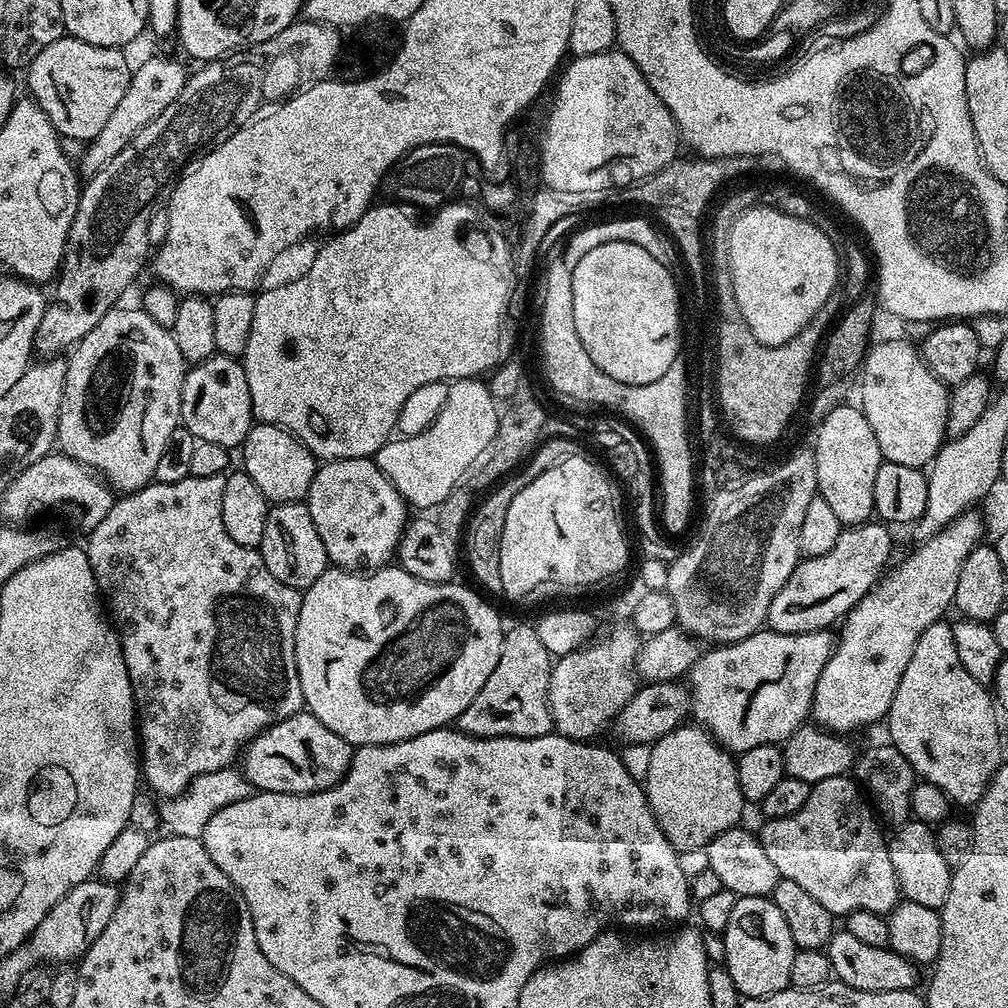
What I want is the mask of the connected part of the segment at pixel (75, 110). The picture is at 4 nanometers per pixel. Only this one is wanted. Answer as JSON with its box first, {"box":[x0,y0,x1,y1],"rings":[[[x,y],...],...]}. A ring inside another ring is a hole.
{"box":[27,34,133,142],"rings":[[[65,34],[50,42],[27,65],[31,99],[50,118],[61,137],[87,142],[106,126],[110,113],[118,107],[122,94],[126,94],[126,86],[130,86],[133,65],[128,64],[124,54],[119,48],[90,46],[90,42]]]}

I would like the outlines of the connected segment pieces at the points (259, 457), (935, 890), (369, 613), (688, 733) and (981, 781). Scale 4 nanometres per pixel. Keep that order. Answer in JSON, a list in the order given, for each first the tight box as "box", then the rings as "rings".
[{"box":[242,423,318,504],"rings":[[[253,423],[242,445],[243,452],[243,471],[247,472],[250,478],[254,478],[254,486],[262,490],[269,502],[294,504],[307,497],[310,482],[314,482],[318,460],[301,440],[289,434],[286,429],[276,424]]]},{"box":[888,818,953,910],"rings":[[[909,818],[899,825],[888,840],[890,862],[894,862],[894,874],[898,878],[900,895],[918,906],[930,906],[937,910],[944,907],[946,894],[950,894],[950,882],[953,869],[949,868],[946,858],[938,851],[938,842],[933,825],[924,824],[915,818]]]},{"box":[294,566,506,746],"rings":[[[329,566],[318,582],[303,589],[294,634],[296,669],[307,711],[353,746],[402,742],[455,722],[498,666],[506,631],[494,605],[487,604],[475,587],[456,583],[422,582],[399,566],[385,566],[371,574]]]},{"box":[643,722,746,854],"rings":[[[692,722],[675,728],[652,745],[650,766],[643,786],[658,826],[662,826],[668,841],[684,854],[695,853],[692,852],[695,848],[707,849],[708,843],[718,838],[718,834],[737,827],[746,807],[744,795],[738,786],[738,770],[733,753],[720,747],[707,728],[701,728]]]},{"box":[886,619,1002,806],"rings":[[[947,619],[934,622],[922,630],[922,638],[914,646],[914,654],[910,654],[910,662],[906,666],[906,674],[902,674],[902,682],[898,682],[898,690],[894,690],[894,702],[890,702],[890,710],[886,717],[888,736],[891,747],[903,754],[906,762],[910,762],[913,773],[923,783],[938,786],[947,794],[953,805],[968,804],[974,806],[988,789],[988,784],[996,775],[1002,763],[1000,757],[1000,720],[996,717],[997,705],[994,696],[985,685],[973,678],[958,659],[958,649],[954,647],[954,630]]]}]

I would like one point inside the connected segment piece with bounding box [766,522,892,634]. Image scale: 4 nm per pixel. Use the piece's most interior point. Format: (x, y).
(824, 588)

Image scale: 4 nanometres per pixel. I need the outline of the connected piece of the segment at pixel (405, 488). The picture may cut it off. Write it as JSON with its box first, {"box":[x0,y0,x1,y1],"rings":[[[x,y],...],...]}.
{"box":[374,379,498,509],"rings":[[[483,379],[454,380],[448,385],[445,405],[428,428],[413,436],[389,439],[376,451],[374,459],[382,474],[390,478],[398,494],[413,509],[435,509],[462,480],[468,460],[488,444],[488,436],[492,436],[492,428],[498,423],[498,401],[491,396]]]}

